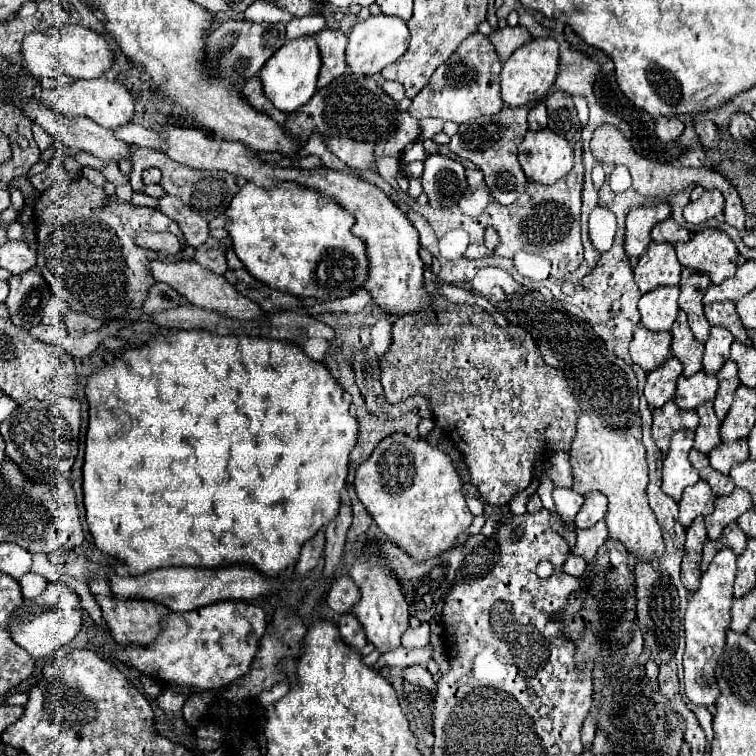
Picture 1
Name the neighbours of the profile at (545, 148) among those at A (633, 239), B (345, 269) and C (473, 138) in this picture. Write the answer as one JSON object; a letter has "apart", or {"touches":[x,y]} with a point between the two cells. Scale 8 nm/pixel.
{"A":"apart","B":"apart","C":{"touches":[518,158]}}

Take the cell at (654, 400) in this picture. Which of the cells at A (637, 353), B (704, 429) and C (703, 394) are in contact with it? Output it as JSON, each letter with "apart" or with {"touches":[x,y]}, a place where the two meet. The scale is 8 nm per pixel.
{"A":{"touches":[659,366]},"B":"apart","C":{"touches":[676,386]}}

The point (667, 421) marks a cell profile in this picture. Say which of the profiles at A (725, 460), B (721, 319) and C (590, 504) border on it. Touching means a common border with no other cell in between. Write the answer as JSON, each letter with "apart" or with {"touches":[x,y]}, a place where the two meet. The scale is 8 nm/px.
{"A":"apart","B":"apart","C":"apart"}

